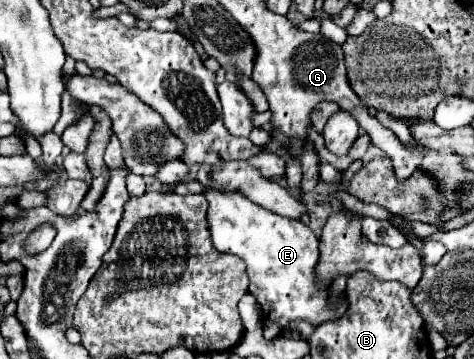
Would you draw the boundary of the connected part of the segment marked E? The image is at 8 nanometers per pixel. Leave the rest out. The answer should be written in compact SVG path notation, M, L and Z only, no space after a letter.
M203 186L203 196L209 204L207 222L213 246L219 252L235 254L245 260L251 282L249 292L261 304L265 318L279 318L281 326L297 318L309 320L311 324L321 324L331 318L337 320L345 312L347 302L331 310L327 306L329 290L319 290L315 286L313 268L319 258L319 240L307 224L261 208L239 190Z

